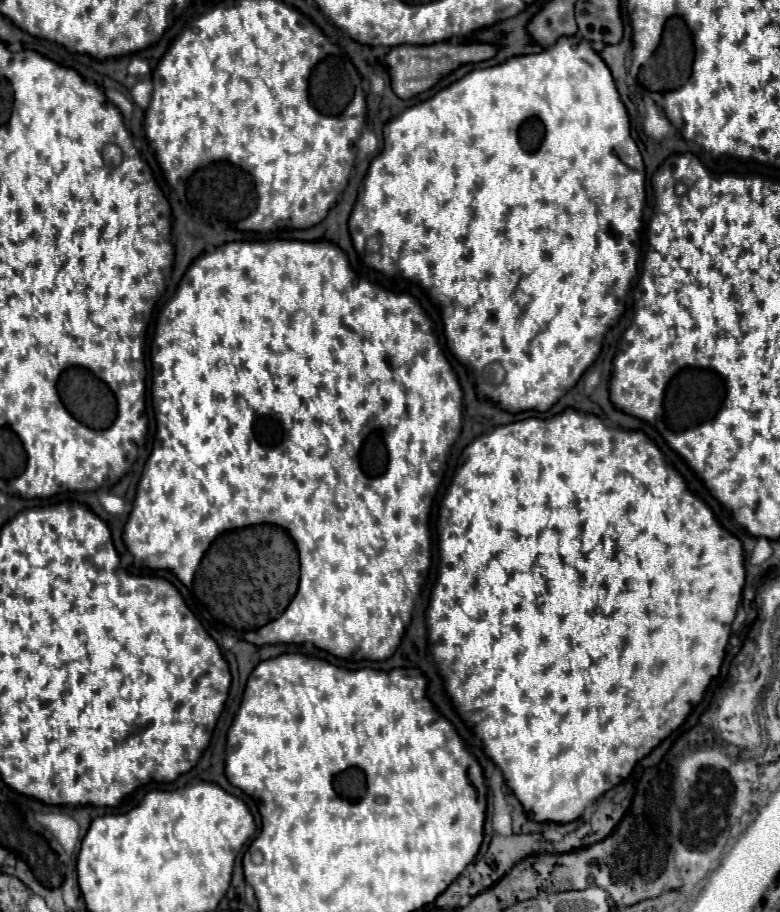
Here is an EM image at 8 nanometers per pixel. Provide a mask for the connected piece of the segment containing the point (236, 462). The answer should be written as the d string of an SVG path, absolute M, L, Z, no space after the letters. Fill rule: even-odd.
M280 239L266 241L266 243L234 241L234 243L220 245L214 253L198 257L188 267L175 296L158 315L154 345L156 345L156 355L152 355L152 393L150 395L152 395L152 407L156 415L156 441L144 465L146 473L142 473L140 477L136 499L132 503L132 511L122 533L122 539L128 551L132 553L134 561L148 569L170 569L188 589L192 589L196 599L210 611L214 619L218 619L220 623L236 631L247 631L244 633L244 641L252 645L262 647L262 645L276 645L276 643L294 643L294 645L312 643L318 649L324 649L334 657L346 659L346 661L364 661L364 659L384 661L392 657L411 621L414 602L420 595L424 575L428 575L428 567L430 567L428 515L430 515L436 489L442 481L448 451L462 429L462 389L446 355L438 345L436 335L432 333L430 319L424 315L420 303L408 293L392 293L364 279L358 279L356 273L350 269L344 251L328 241L314 241L314 243L280 241ZM296 547L298 547L298 557L302 561L300 585L298 585ZM198 563L200 563L200 569L194 575ZM274 609L286 609L286 611L278 615ZM234 611L242 621L246 621L248 627L242 627L242 629L234 627ZM264 611L268 613L270 619L276 619L276 621L264 621Z

